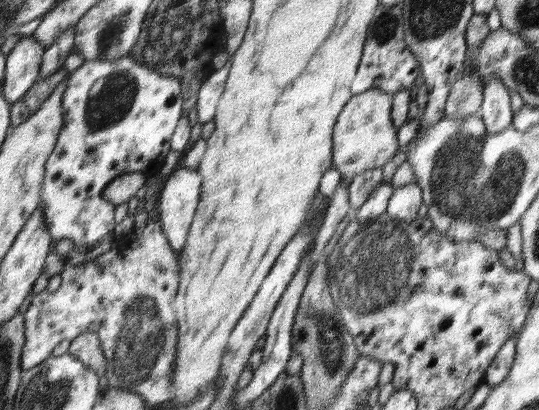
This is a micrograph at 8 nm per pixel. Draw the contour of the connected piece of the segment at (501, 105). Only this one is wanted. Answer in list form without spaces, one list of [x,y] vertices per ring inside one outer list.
[[[492,76],[485,84],[478,113],[484,118],[488,134],[497,134],[512,125],[514,114],[510,105],[510,92],[498,76]]]

